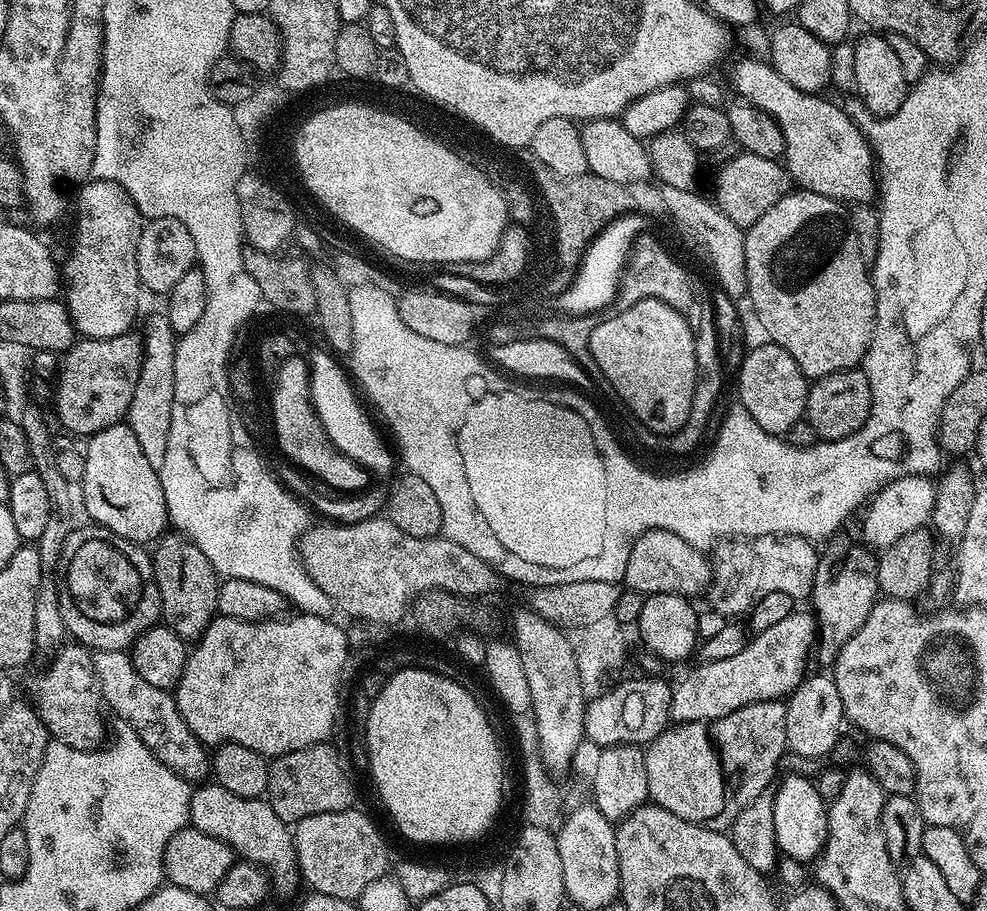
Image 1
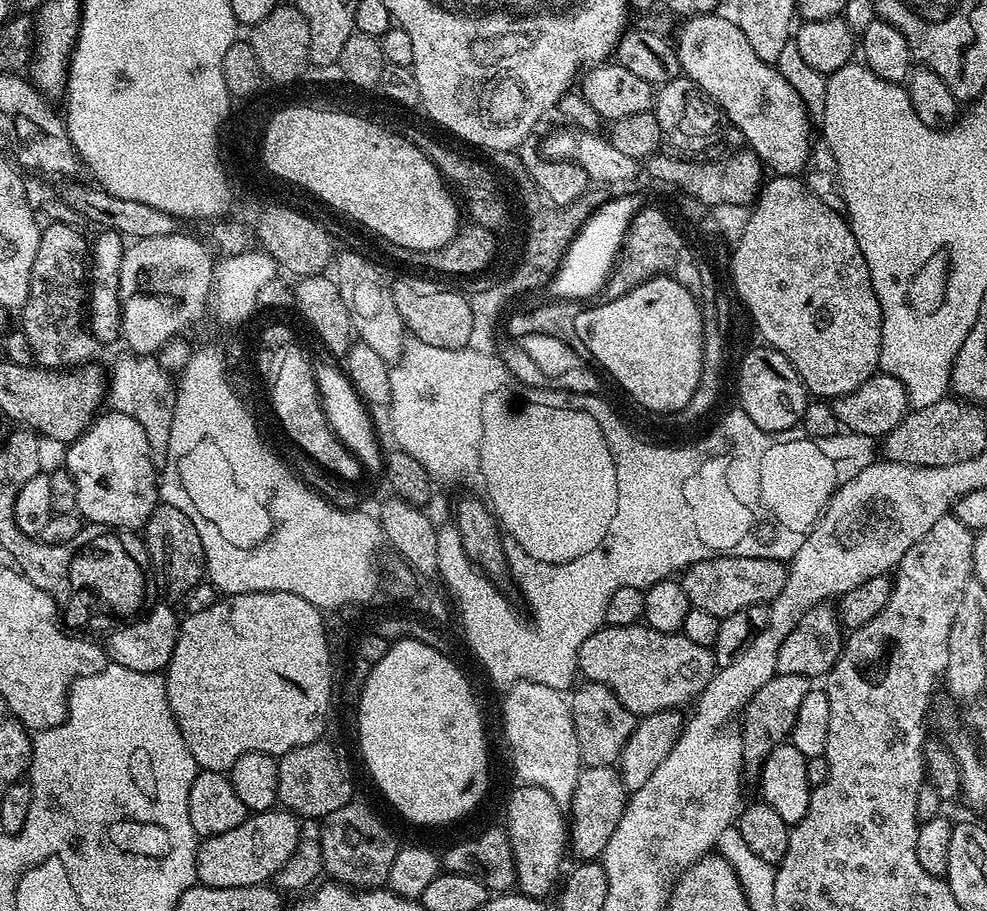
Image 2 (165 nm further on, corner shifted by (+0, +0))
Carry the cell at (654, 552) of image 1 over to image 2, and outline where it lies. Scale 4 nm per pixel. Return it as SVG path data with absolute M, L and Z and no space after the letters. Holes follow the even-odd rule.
M714 556L697 560L679 577L680 585L686 590L689 605L698 610L707 610L709 614L726 617L737 610L746 610L746 606L771 604L782 586L786 586L787 567L781 561L770 558L742 558L741 556Z

